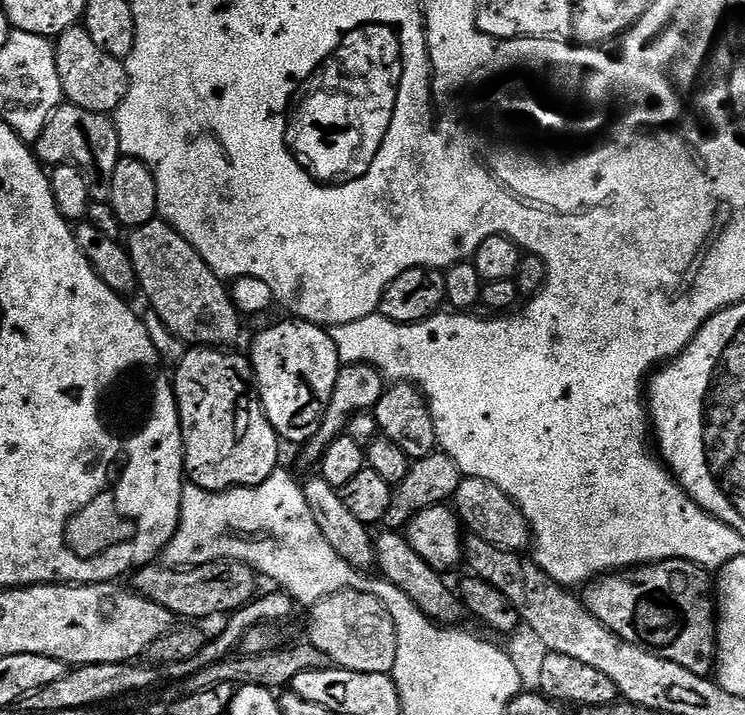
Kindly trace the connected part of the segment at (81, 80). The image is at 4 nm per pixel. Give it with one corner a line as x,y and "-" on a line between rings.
83,35
71,37
72,44
56,48
56,65
62,82
64,100
90,114
115,113
128,93
128,69
117,57
106,54

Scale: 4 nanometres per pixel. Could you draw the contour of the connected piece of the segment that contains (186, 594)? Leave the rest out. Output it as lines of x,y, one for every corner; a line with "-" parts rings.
215,560
213,564
200,564
197,568
182,568
175,566
145,566
131,577
131,587
135,589
139,595
145,596
150,602
154,602
158,606
162,606
173,617
180,618
185,616
188,622
204,622
207,616
216,616
219,612
229,612
235,614
241,608
245,608
247,604
257,599
256,580
258,581
258,573
255,568
244,564
241,560

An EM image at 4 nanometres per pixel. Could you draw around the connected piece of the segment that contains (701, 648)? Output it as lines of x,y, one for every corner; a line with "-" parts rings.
666,560
658,564
645,564
631,570
621,570
615,574
597,578
587,585
582,599
614,634
626,642
638,644
655,656
674,662
690,674
711,677
716,662
716,602
714,599
714,580
709,569
692,564
689,560

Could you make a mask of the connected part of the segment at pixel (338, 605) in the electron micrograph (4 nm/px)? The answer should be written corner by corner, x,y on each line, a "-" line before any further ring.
339,592
311,605
307,643
318,646
333,665
344,672
391,673
398,658
398,634
390,614
376,596
365,592

